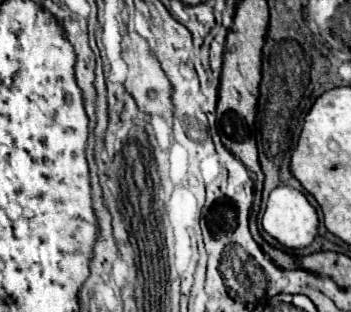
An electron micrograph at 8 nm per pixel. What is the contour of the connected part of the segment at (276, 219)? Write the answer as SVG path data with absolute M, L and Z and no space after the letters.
M282 184L270 192L266 212L262 218L262 226L268 234L272 234L286 248L298 250L298 248L306 248L316 238L316 234L318 234L318 212L300 190L294 190L290 186Z

